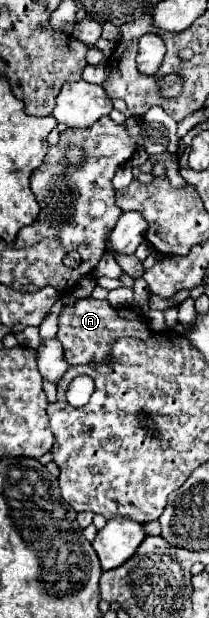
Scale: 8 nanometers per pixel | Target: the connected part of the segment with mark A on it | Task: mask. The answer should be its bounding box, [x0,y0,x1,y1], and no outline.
[59,298,149,364]

